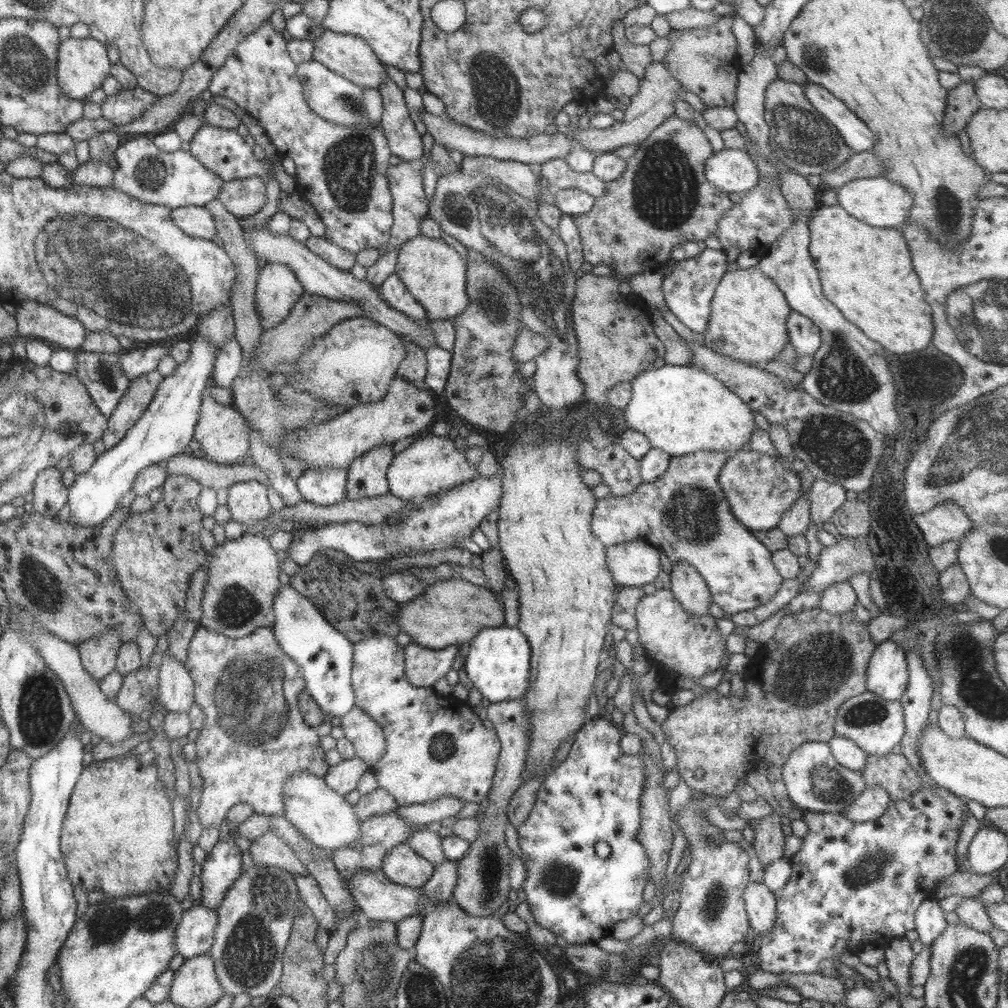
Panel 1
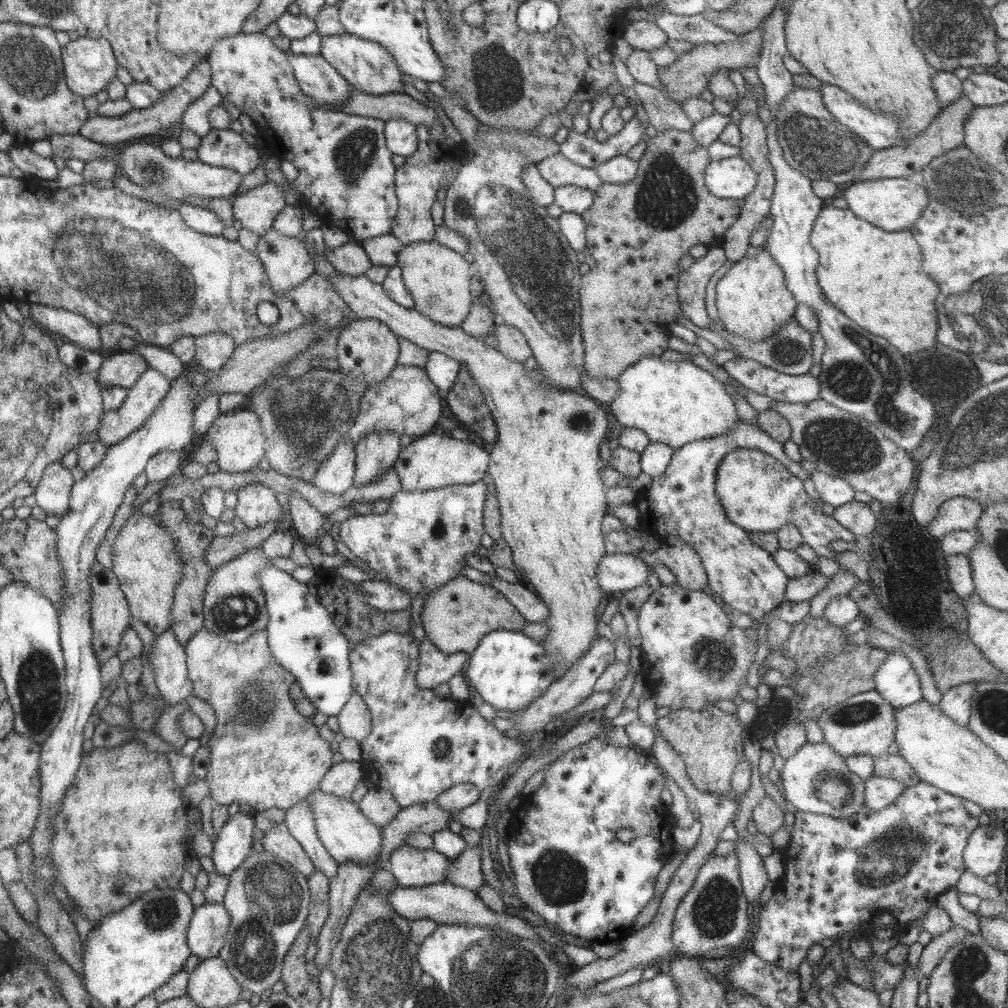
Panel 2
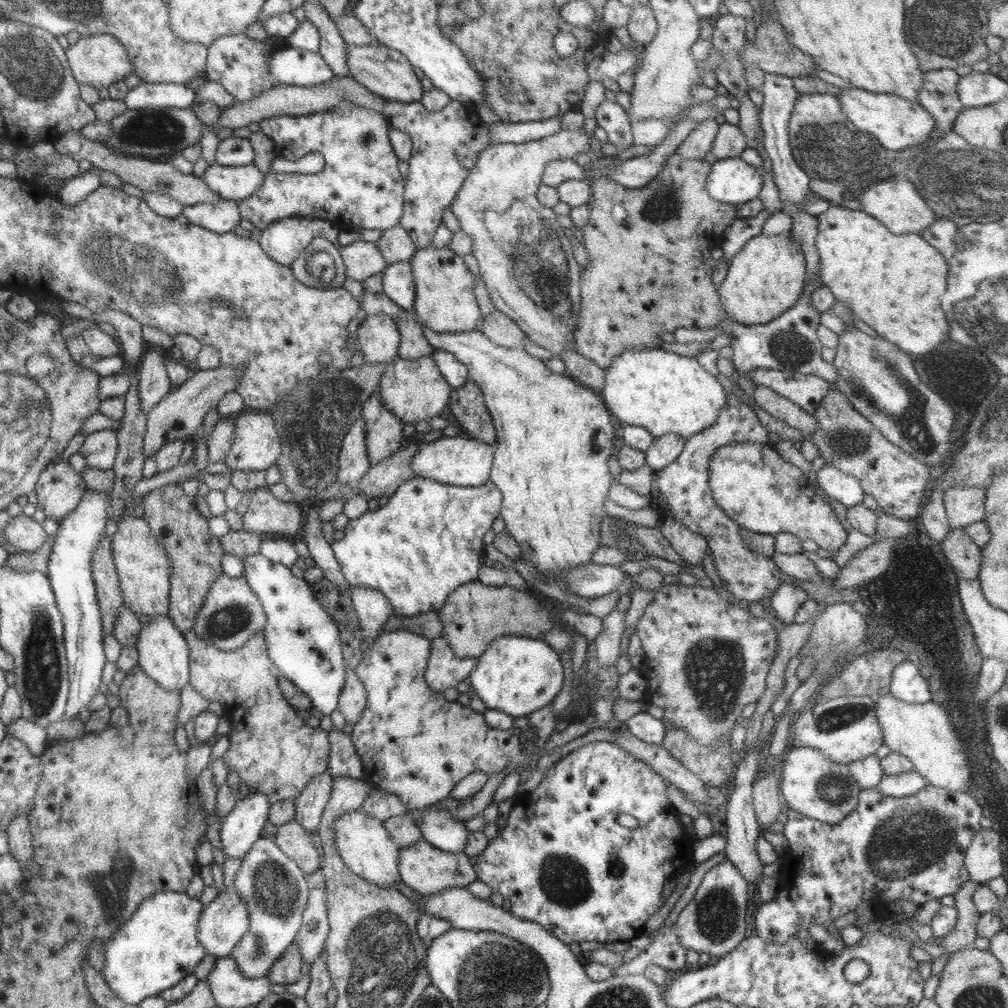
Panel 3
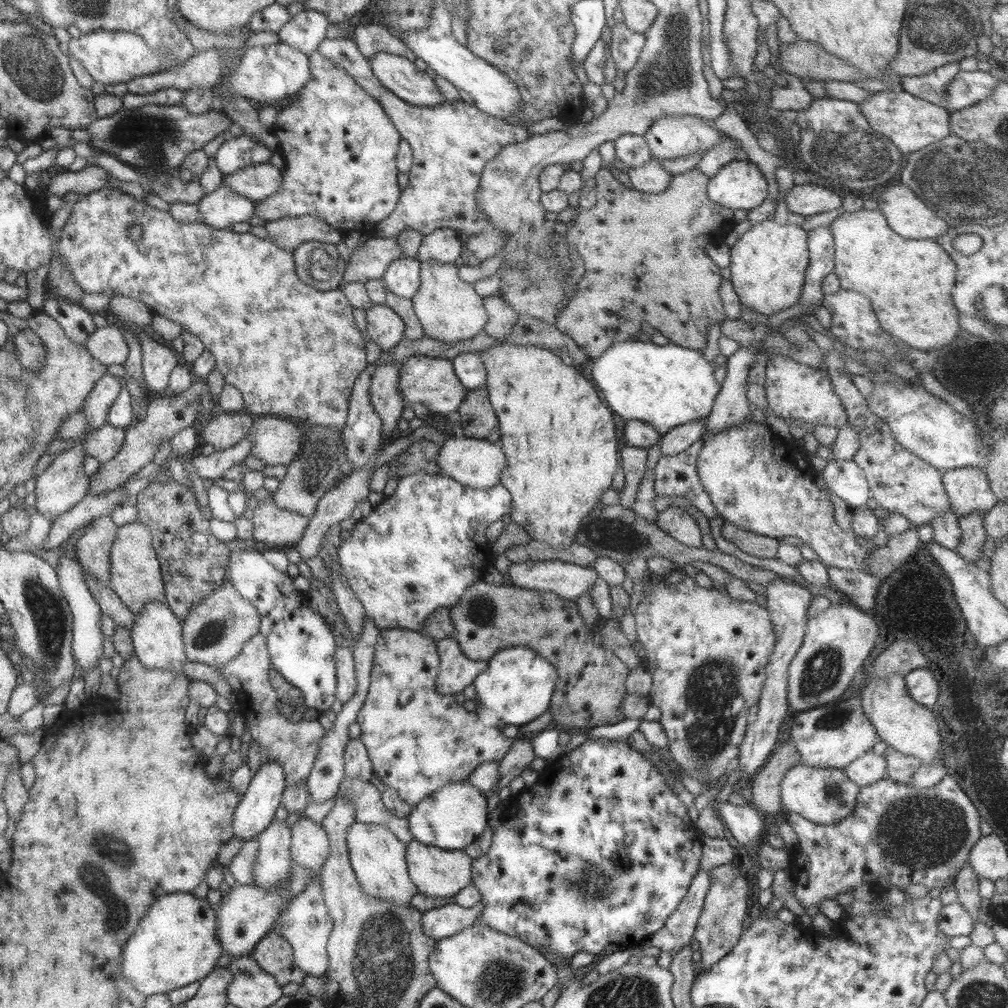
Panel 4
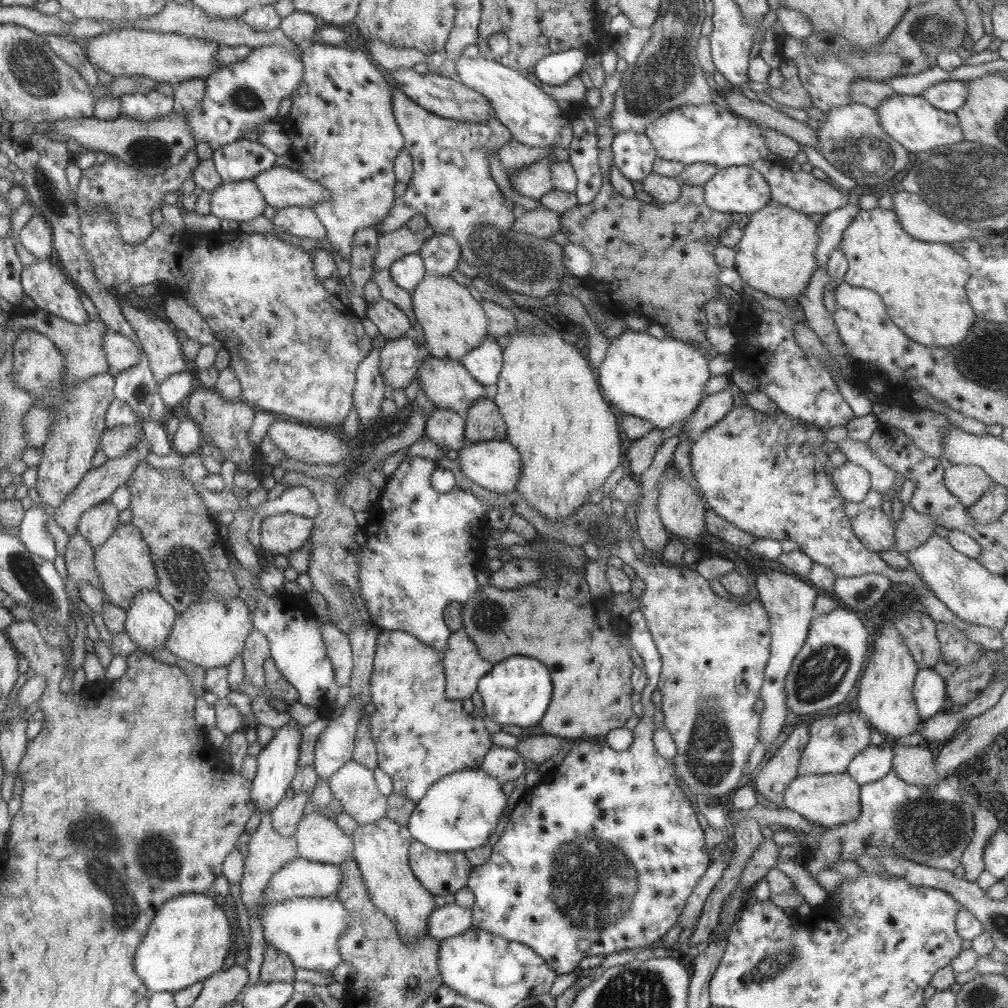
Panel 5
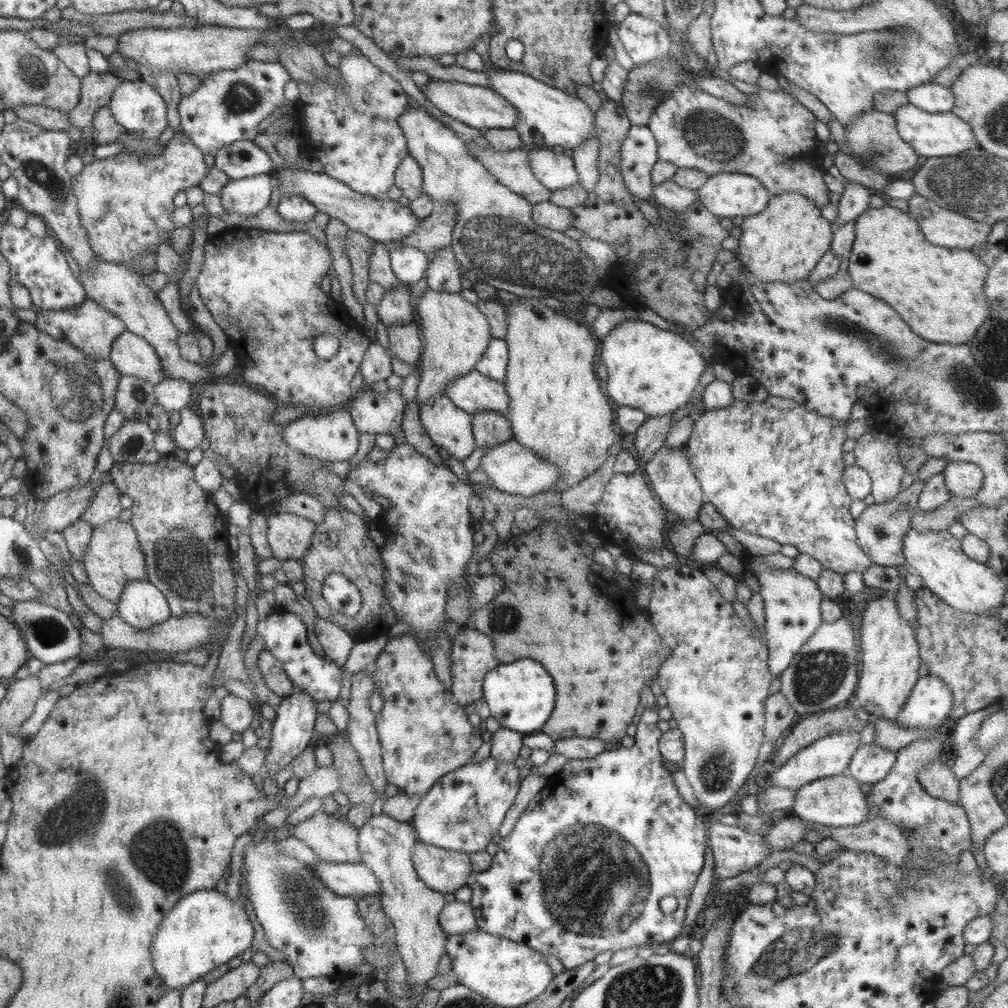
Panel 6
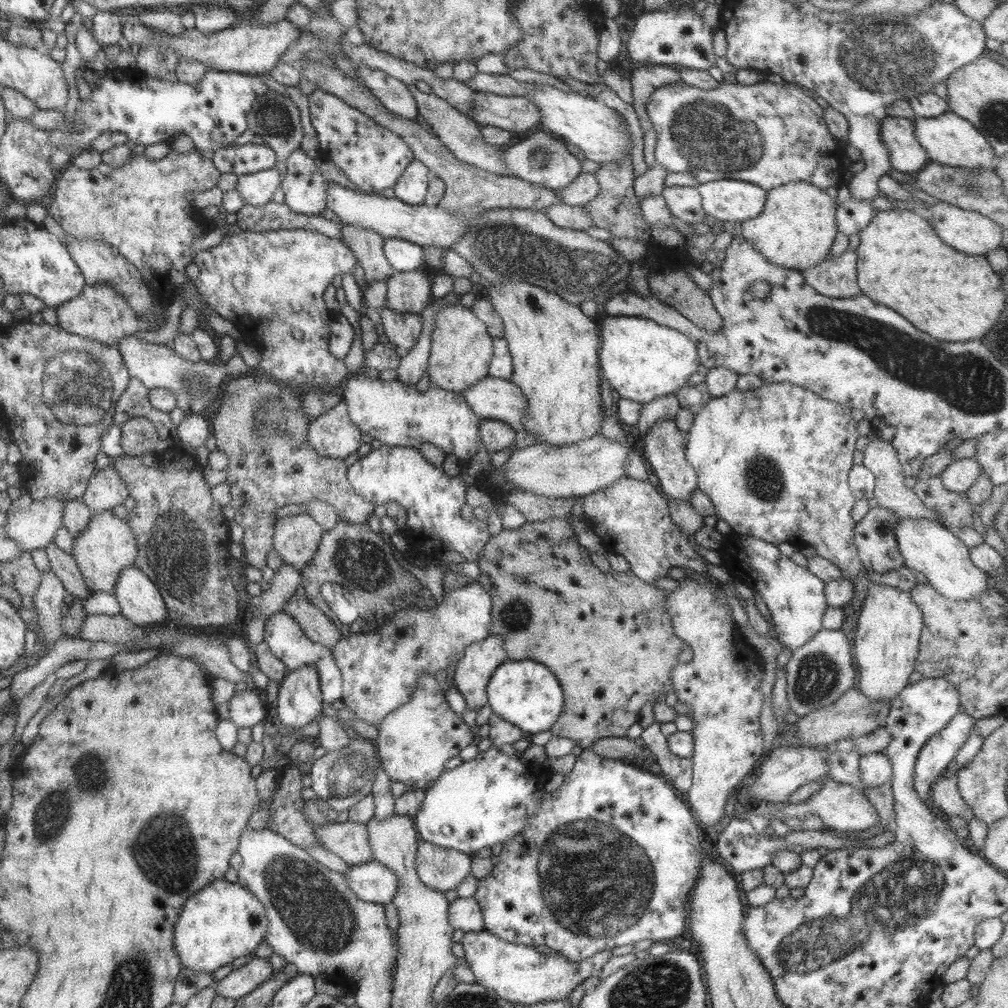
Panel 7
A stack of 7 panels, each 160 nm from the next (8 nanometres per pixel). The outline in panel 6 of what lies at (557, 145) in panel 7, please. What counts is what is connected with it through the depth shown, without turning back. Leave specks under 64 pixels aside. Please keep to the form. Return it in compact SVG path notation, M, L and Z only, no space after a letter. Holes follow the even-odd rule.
M538 146L527 153L532 172L548 190L564 190L579 182L572 157Z

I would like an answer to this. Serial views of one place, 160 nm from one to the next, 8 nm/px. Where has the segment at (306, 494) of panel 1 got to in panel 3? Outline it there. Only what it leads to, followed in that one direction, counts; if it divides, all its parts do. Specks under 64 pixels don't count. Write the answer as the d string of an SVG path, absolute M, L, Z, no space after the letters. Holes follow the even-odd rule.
M361 416L344 436L336 473L336 482L341 487L356 487L359 480L371 467L365 445L366 429L364 429L364 426L366 426L366 421Z

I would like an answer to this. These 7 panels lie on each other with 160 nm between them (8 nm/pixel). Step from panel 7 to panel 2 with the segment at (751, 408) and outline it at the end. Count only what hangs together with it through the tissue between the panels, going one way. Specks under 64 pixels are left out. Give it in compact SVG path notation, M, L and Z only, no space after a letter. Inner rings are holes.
M736 448L729 452L719 464L716 473L716 496L720 499L727 517L747 531L770 532L785 524L795 524L803 534L803 542L809 544L816 552L826 558L833 558L834 552L829 550L832 540L855 542L858 536L844 528L837 520L822 513L820 505L804 490L803 480L794 476L779 460L754 448Z

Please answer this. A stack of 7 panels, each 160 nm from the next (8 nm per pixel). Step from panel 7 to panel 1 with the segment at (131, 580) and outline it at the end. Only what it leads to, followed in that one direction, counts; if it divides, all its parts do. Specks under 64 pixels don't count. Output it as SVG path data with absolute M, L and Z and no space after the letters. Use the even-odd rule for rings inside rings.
M165 650L162 666L159 668L159 698L167 712L186 712L194 704L194 685L191 673L185 664Z

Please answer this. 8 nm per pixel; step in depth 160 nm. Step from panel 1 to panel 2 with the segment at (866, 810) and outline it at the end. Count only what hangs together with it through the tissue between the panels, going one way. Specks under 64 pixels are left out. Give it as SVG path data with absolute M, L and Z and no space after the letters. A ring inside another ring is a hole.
M874 776L866 781L864 808L882 811L890 807L904 790L906 787L896 779Z

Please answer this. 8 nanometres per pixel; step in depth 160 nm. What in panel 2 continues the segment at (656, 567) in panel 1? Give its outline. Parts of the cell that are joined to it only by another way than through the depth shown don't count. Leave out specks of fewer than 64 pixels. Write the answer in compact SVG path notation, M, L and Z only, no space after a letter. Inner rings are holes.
M635 553L606 554L596 567L596 580L605 592L620 592L638 588L648 581L649 564Z

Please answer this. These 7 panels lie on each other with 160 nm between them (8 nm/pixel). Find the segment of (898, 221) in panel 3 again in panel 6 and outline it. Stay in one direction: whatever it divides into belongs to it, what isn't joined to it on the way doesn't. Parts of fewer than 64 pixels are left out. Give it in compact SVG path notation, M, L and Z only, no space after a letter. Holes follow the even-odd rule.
M913 194L908 200L908 214L920 225L922 234L930 244L946 246L946 248L968 249L986 242L991 231L991 225L976 222L966 215L942 208L932 200Z

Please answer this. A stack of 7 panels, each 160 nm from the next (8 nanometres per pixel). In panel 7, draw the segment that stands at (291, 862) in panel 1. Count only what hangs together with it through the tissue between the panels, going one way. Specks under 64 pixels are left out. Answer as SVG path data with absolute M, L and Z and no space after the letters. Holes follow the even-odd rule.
M346 821L322 824L316 828L316 837L326 851L337 854L346 864L361 865L374 860L371 832L367 824Z

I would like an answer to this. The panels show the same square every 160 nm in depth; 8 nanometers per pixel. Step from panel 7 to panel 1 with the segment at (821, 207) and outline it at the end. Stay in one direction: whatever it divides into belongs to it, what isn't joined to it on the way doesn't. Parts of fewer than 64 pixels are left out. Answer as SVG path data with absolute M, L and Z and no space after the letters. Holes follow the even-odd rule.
M757 266L747 269L728 271L724 273L718 284L714 298L711 301L712 313L710 322L704 334L703 345L724 355L734 361L756 367L756 364L768 363L778 359L778 355L784 351L784 346L789 343L788 328L786 322L792 312L788 302L782 294L782 290L770 280Z

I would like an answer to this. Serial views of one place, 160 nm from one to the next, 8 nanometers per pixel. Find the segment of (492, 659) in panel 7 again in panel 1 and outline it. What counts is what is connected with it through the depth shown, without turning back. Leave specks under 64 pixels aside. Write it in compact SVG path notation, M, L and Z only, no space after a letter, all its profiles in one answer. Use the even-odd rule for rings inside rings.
M411 642L404 648L404 672L410 684L415 687L432 687L437 680L444 678L458 660L460 649L450 645L442 650L432 650Z

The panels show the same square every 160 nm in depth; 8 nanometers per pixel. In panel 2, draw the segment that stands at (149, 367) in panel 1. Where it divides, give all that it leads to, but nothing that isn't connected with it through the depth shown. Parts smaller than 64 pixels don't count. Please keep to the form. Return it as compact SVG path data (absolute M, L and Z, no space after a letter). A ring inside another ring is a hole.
M134 349L106 358L96 372L100 384L132 388L148 371L146 360Z

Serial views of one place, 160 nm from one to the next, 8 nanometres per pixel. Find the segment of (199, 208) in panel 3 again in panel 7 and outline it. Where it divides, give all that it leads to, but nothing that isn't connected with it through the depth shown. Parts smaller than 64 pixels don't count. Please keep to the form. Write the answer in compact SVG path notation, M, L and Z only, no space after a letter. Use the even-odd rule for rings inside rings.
M272 167L270 170L240 175L237 180L236 190L243 198L245 205L264 206L272 201L272 194L283 177L280 172Z

